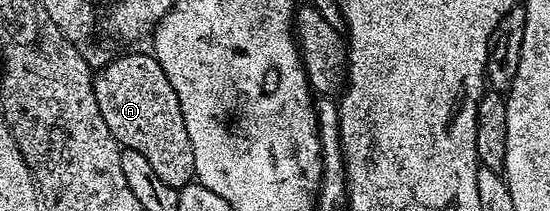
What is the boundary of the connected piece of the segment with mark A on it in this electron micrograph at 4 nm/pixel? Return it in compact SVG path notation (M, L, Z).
M149 52L130 53L127 57L115 56L94 73L94 94L100 115L104 115L104 123L108 123L108 131L112 131L119 146L140 151L140 155L148 159L148 164L156 170L160 179L164 179L164 183L168 183L168 187L183 189L195 180L192 139L188 139L188 127L184 127L184 111L180 109L176 91L172 91L172 83L168 83L168 75L164 75L164 67L160 67L154 56Z

